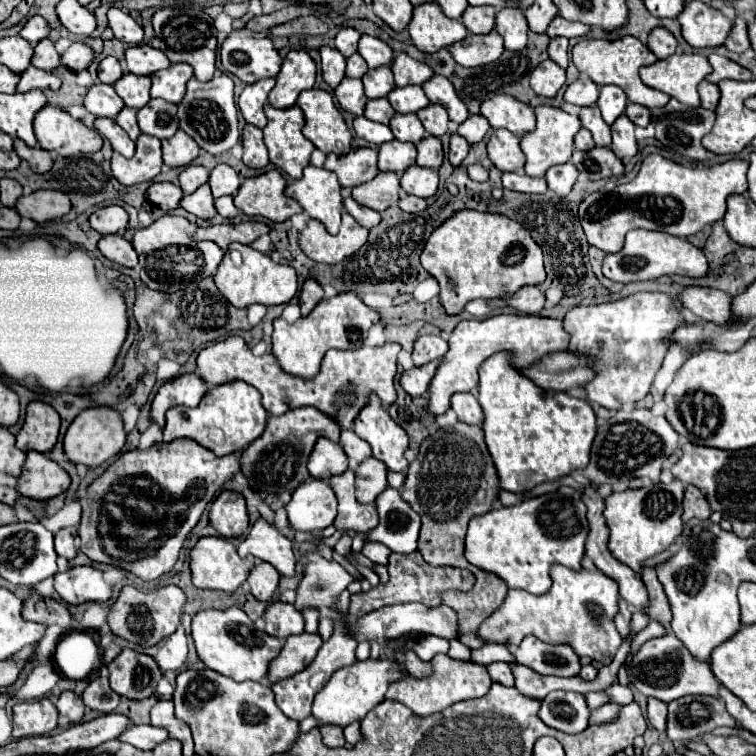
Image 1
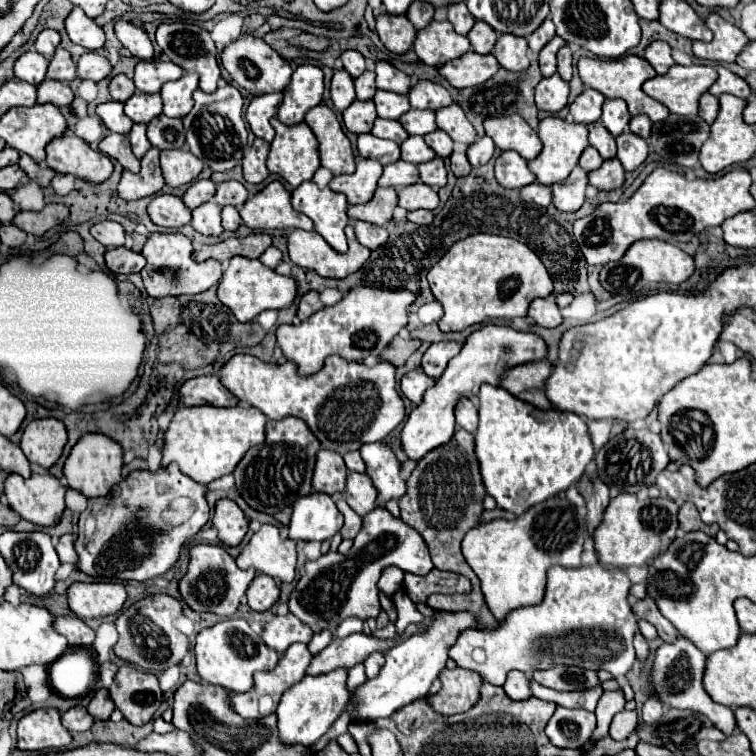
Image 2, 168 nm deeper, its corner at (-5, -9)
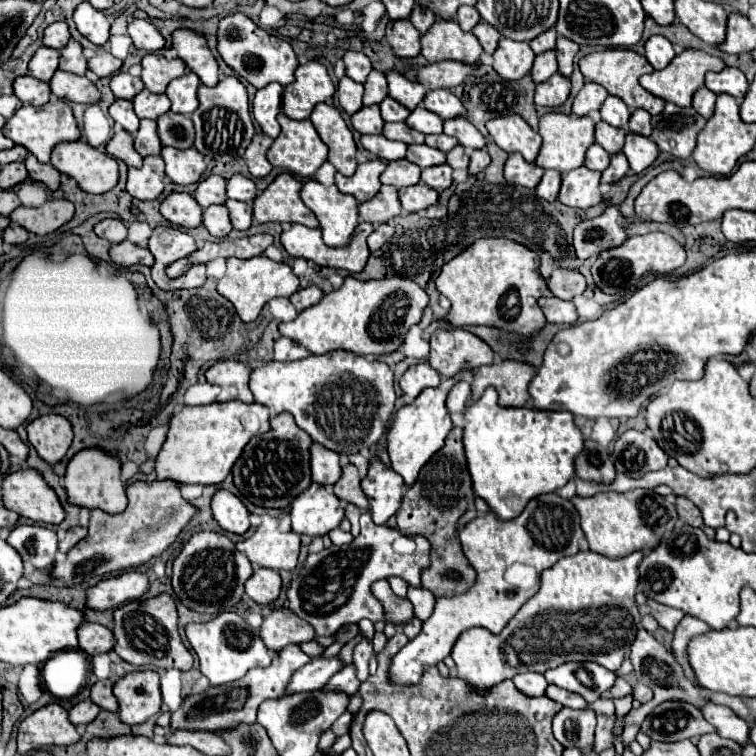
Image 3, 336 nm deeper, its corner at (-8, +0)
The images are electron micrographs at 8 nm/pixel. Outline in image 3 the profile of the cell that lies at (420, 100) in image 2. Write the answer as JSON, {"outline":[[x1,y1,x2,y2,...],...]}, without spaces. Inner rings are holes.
{"outline":[[436,89,436,91,428,91,424,97,424,107,428,111,434,111,436,115,440,115,442,119,450,119,450,117,466,117,466,109,462,105,462,101,450,93,448,89]]}

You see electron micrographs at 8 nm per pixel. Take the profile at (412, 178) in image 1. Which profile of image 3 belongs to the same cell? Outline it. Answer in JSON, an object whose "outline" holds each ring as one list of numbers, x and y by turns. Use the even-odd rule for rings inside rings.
{"outline":[[418,183,414,187,400,189,400,203,408,213,418,213,426,211,434,203,438,203,438,191,430,189,426,183]]}

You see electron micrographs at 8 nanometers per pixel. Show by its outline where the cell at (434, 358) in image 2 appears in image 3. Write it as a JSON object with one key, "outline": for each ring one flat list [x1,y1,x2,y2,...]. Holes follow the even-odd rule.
{"outline":[[438,329,430,337,430,365,442,377,454,377,462,369,474,371,496,361,494,351,466,329]]}

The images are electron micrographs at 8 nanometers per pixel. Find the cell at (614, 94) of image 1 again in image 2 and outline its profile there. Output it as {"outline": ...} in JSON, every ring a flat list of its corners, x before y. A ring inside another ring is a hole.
{"outline":[[605,100,601,122,613,136,623,134,623,130,627,130,629,126,629,120,631,120,631,114,623,100]]}

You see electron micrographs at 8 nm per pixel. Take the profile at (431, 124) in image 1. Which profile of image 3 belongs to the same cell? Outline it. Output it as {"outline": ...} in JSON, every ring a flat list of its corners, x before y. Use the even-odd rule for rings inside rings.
{"outline":[[440,133,440,135,428,135,426,145,434,147,434,149,440,149,440,151,450,151,454,145,458,145,458,141,454,137,448,137,448,135]]}

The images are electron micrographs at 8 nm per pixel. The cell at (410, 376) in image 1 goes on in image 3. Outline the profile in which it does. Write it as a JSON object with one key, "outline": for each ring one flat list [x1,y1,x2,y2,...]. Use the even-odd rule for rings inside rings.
{"outline":[[416,363,408,367,408,371,400,379,400,389,410,399,416,399,422,393,422,389,438,387,438,385,440,385,440,375,428,363]]}

